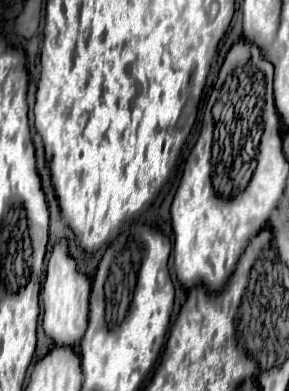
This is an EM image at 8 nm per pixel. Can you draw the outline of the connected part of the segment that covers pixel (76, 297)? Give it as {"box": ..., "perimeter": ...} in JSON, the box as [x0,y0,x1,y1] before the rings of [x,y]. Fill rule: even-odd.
{"box":[42,241,90,347],"perimeter":[[[60,241],[52,249],[52,257],[48,261],[46,281],[42,287],[44,301],[44,331],[54,339],[60,347],[74,347],[82,341],[88,325],[88,297],[90,297],[90,279],[82,275],[76,267],[76,261],[68,255],[66,243]]]}

